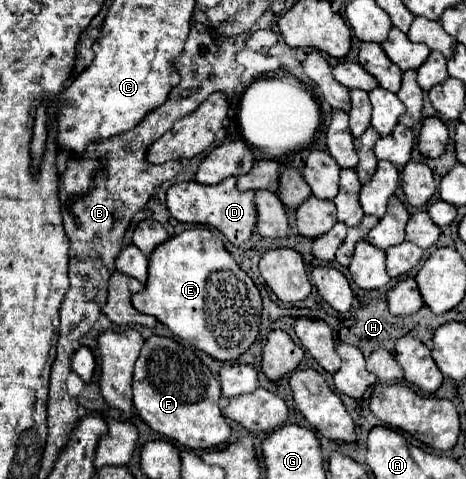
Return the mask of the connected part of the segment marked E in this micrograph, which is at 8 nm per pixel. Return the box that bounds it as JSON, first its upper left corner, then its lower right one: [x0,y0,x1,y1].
[131,228,261,360]

